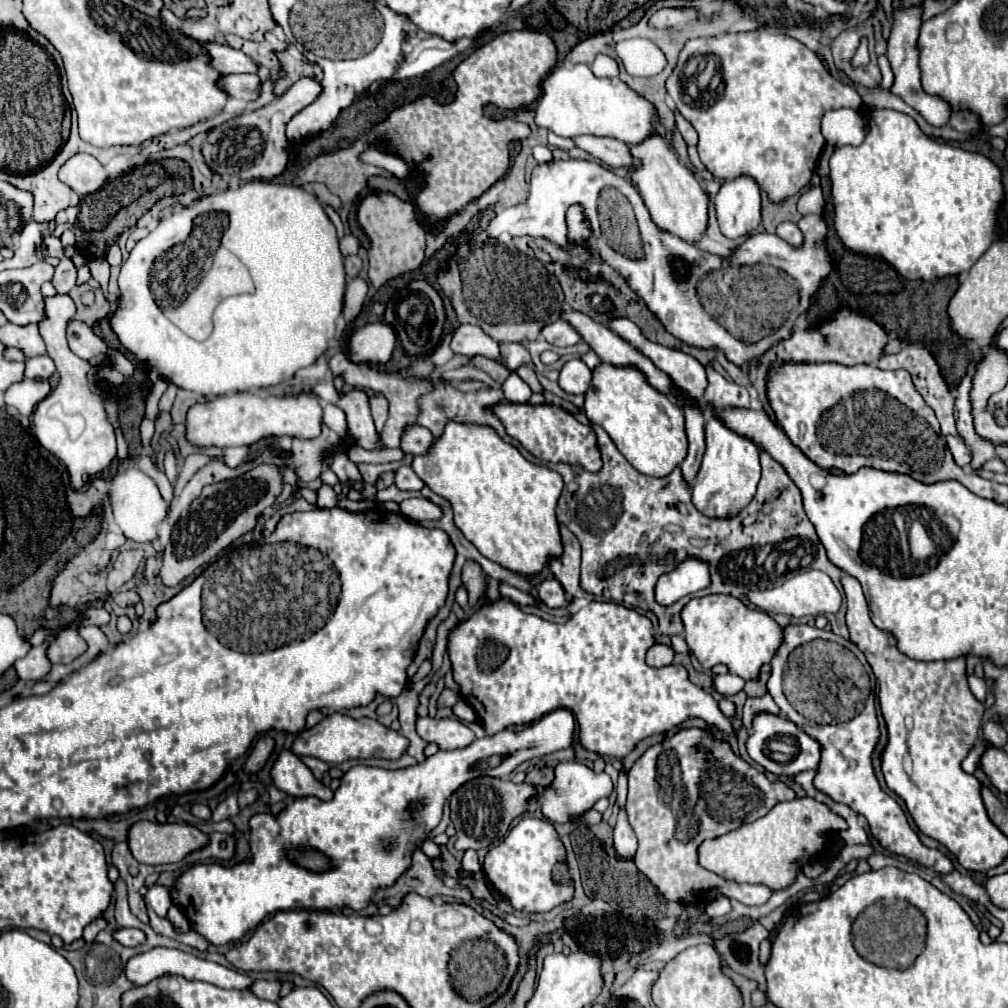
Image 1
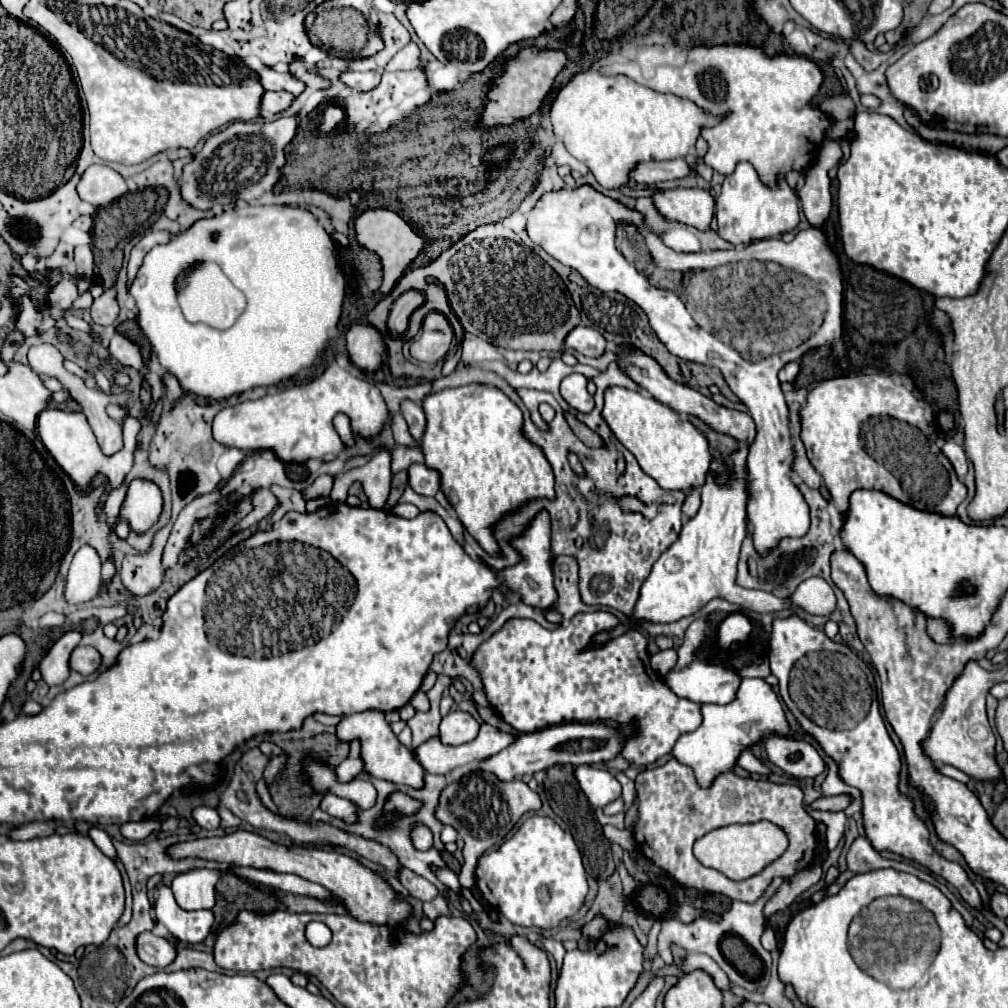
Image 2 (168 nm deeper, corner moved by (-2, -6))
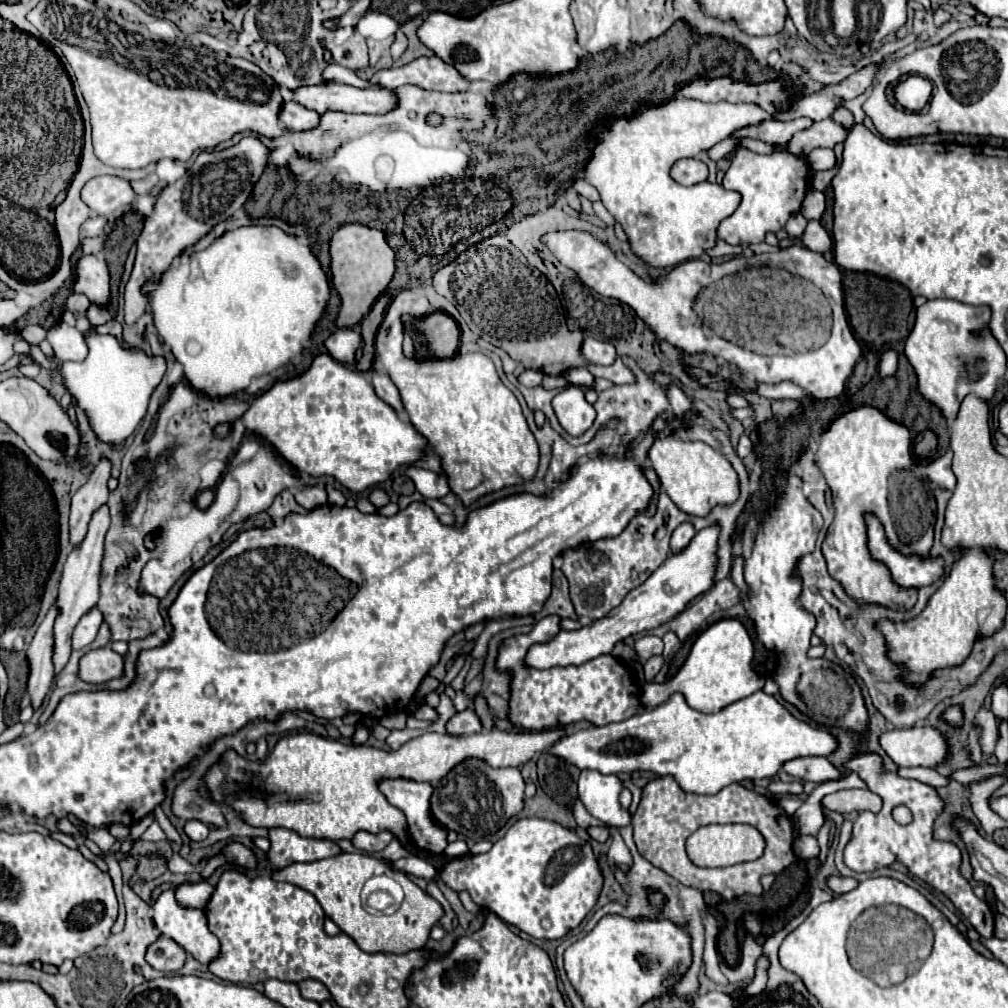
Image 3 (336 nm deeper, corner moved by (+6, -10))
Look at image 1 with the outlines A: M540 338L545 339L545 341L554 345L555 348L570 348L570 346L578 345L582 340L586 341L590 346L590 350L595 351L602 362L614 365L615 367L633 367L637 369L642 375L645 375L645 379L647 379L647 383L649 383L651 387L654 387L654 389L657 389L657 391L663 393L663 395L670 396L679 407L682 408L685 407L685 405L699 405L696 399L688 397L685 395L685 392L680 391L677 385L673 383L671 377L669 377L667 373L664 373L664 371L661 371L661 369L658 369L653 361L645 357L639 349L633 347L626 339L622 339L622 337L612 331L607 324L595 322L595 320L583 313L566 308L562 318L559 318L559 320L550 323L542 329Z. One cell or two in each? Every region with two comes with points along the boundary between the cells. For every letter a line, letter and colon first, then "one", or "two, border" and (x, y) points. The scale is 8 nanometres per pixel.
A: two, border (562, 318), (569, 323), (582, 339)

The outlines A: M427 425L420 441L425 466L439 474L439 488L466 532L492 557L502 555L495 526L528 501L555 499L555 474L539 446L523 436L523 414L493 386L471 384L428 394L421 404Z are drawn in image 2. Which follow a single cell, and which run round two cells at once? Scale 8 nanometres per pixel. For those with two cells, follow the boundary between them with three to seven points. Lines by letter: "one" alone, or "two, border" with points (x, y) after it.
A: one

